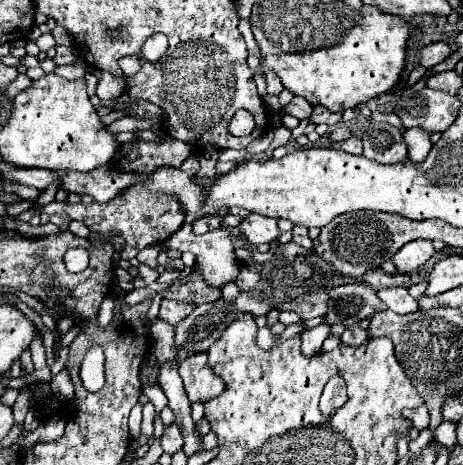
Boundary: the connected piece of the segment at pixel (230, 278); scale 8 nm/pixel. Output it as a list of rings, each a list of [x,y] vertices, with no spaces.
[[[182,224],[180,230],[174,232],[172,238],[168,238],[168,242],[162,244],[162,246],[172,248],[172,250],[180,250],[180,252],[192,252],[196,256],[194,270],[196,270],[196,266],[200,266],[200,274],[204,274],[204,280],[208,282],[208,286],[224,288],[226,284],[230,284],[238,278],[238,272],[242,268],[242,262],[236,258],[236,252],[234,252],[234,246],[232,246],[232,240],[230,240],[230,232],[226,228],[210,230],[208,234],[196,236],[192,232],[190,224]]]

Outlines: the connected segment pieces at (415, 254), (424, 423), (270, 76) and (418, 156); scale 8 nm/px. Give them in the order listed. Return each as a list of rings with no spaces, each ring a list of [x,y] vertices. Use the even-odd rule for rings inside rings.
[[[416,240],[416,242],[408,242],[408,246],[404,246],[404,250],[398,250],[394,254],[392,262],[396,264],[398,272],[406,274],[410,270],[422,268],[432,256],[434,256],[432,242],[428,242],[428,240]]]
[[[420,406],[418,410],[404,410],[402,412],[404,416],[408,416],[408,418],[412,418],[412,422],[414,422],[414,428],[416,430],[424,430],[424,428],[428,428],[428,422],[430,422],[430,414],[428,414],[428,410],[426,410],[426,406]]]
[[[262,64],[262,68],[264,68],[264,74],[266,74],[266,92],[278,96],[282,92],[282,88],[284,88],[282,82],[280,82],[280,78],[270,68],[266,68],[264,64]]]
[[[410,128],[404,132],[404,142],[408,146],[408,154],[410,154],[410,160],[414,164],[420,164],[426,160],[432,144],[430,144],[430,136],[428,132],[424,132],[422,128]]]

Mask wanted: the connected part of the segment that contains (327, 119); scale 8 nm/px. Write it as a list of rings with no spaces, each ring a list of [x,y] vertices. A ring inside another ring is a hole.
[[[316,106],[310,114],[310,122],[314,124],[328,124],[328,126],[334,126],[340,122],[340,114],[334,114],[330,110],[326,110],[324,106]]]

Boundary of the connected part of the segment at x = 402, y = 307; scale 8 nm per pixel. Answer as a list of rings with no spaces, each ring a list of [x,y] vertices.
[[[404,286],[382,288],[378,290],[378,298],[396,314],[408,314],[418,310],[418,300],[412,298]]]

